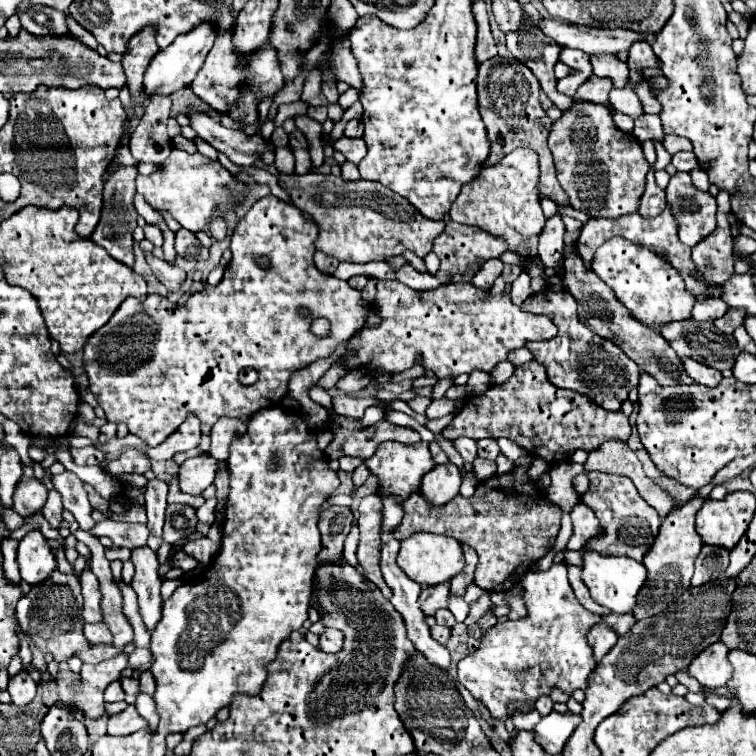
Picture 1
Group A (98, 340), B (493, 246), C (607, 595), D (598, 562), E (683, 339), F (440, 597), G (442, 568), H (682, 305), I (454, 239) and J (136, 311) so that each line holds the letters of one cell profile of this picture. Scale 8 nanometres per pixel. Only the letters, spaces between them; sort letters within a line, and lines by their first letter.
A J
B I
C D
E
F
G
H

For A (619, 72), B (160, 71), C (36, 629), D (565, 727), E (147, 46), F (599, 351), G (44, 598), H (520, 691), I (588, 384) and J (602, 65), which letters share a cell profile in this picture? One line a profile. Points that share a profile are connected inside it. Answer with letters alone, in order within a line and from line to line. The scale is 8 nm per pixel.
A J
B
C G
D
E
F I
H

